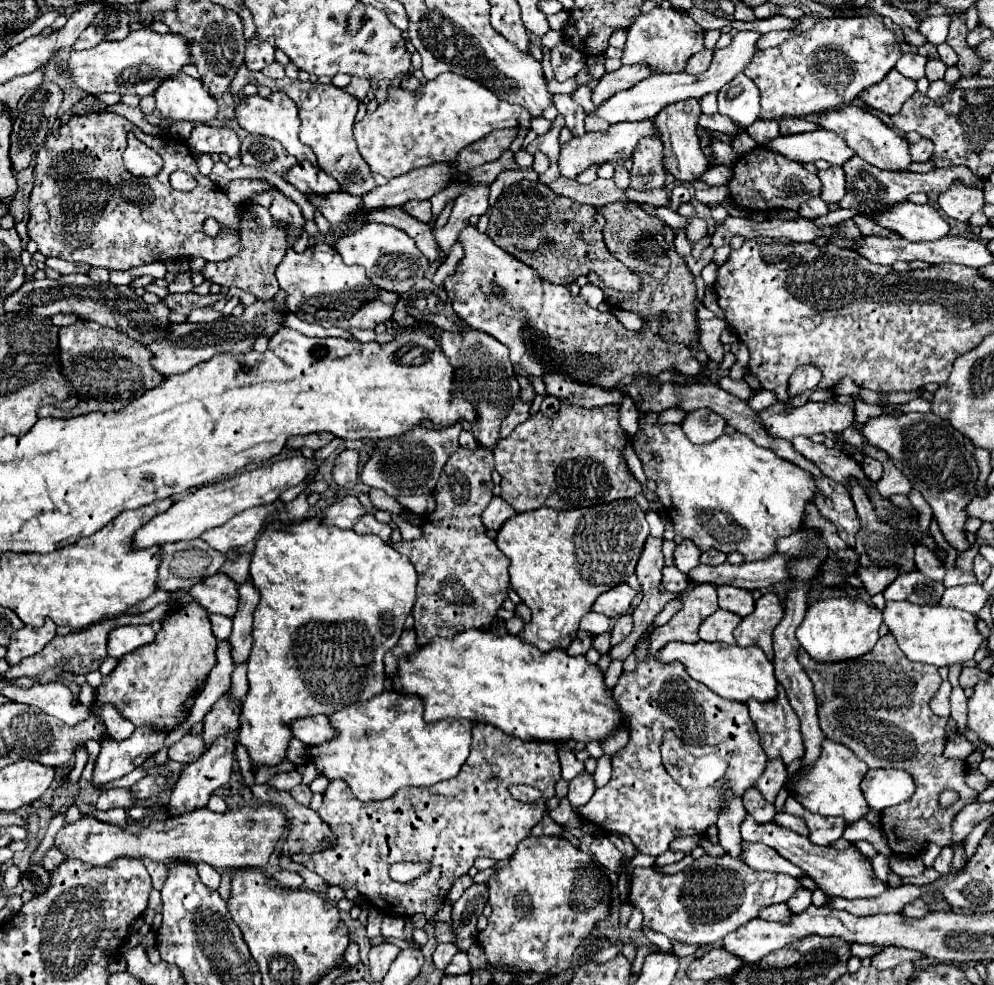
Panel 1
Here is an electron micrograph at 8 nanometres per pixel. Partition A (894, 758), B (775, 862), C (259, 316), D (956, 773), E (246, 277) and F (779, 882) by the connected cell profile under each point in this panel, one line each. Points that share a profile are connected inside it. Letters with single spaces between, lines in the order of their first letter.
A D
B
C
E
F

